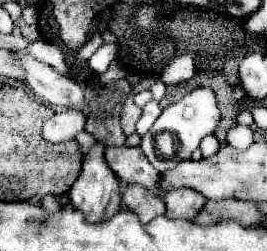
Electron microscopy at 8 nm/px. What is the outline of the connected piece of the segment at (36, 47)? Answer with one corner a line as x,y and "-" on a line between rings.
35,41
31,43
29,47
21,49
19,53
29,53
29,55
35,55
37,61
53,67
55,71
59,71
61,75
69,75
69,67
65,63
65,57
59,49
59,45
53,45
53,43
47,43
47,41

